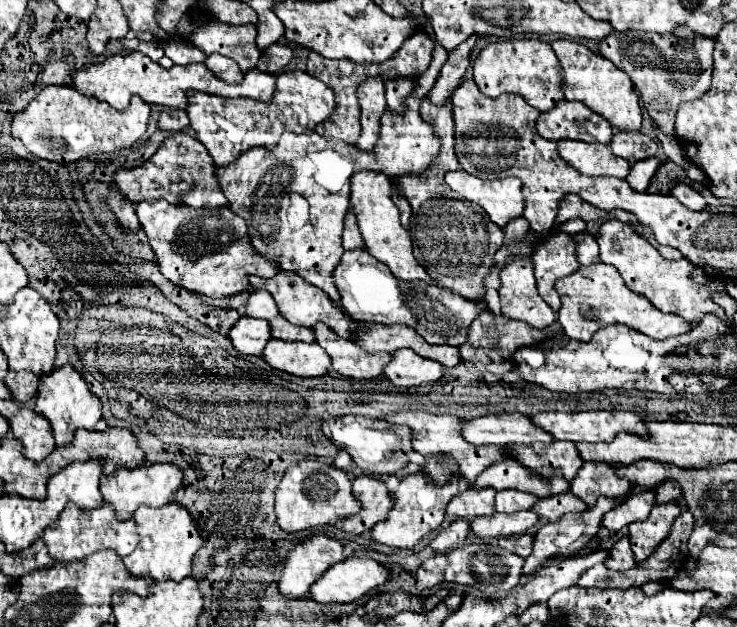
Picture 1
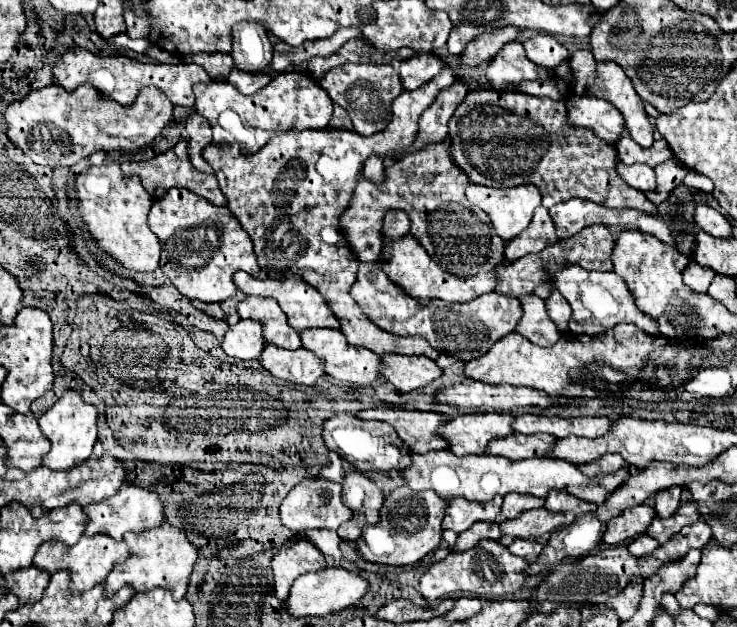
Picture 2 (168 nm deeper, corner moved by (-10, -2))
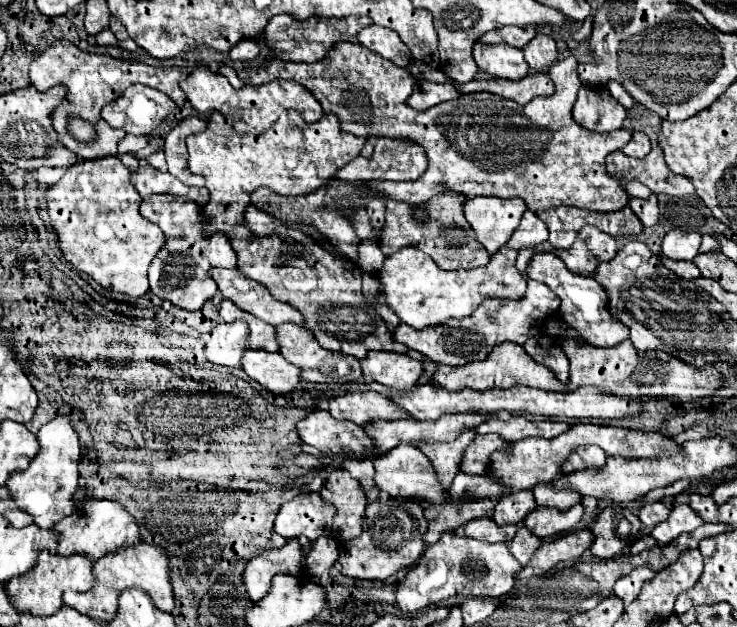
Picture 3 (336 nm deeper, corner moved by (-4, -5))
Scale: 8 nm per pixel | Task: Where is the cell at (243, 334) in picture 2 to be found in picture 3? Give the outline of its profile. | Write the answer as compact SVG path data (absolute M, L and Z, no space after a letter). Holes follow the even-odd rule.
M247 322L217 324L211 330L211 340L205 344L205 358L219 366L239 366L247 348L249 328Z

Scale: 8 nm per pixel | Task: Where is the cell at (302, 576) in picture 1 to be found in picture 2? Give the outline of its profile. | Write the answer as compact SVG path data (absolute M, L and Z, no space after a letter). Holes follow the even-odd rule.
M299 539L281 553L273 557L273 573L275 573L275 595L285 601L291 589L291 583L311 571L323 571L327 569L325 555L307 539Z

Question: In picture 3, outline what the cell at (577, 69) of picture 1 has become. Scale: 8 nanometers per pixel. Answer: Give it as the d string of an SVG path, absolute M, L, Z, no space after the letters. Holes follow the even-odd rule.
M633 132L633 138L627 142L627 146L621 148L621 152L631 158L645 158L649 150L651 150L651 142L643 132Z

